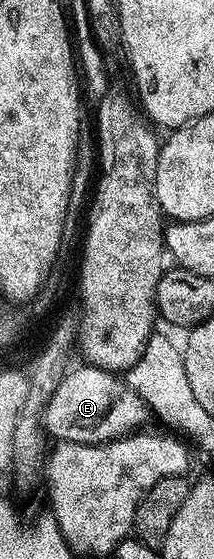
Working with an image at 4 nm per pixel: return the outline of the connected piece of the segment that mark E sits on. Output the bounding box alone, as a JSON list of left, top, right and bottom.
[42,364,150,445]

